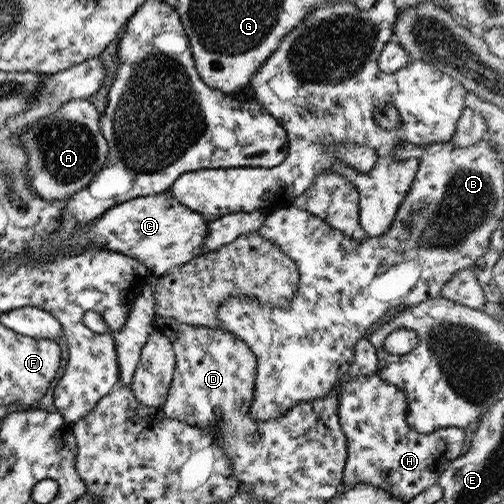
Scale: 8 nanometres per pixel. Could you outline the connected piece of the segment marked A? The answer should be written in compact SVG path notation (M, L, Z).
M72 99L56 112L27 126L16 136L28 151L27 177L32 188L49 201L70 198L90 184L93 176L106 162L109 148L99 127L100 112L86 99Z

